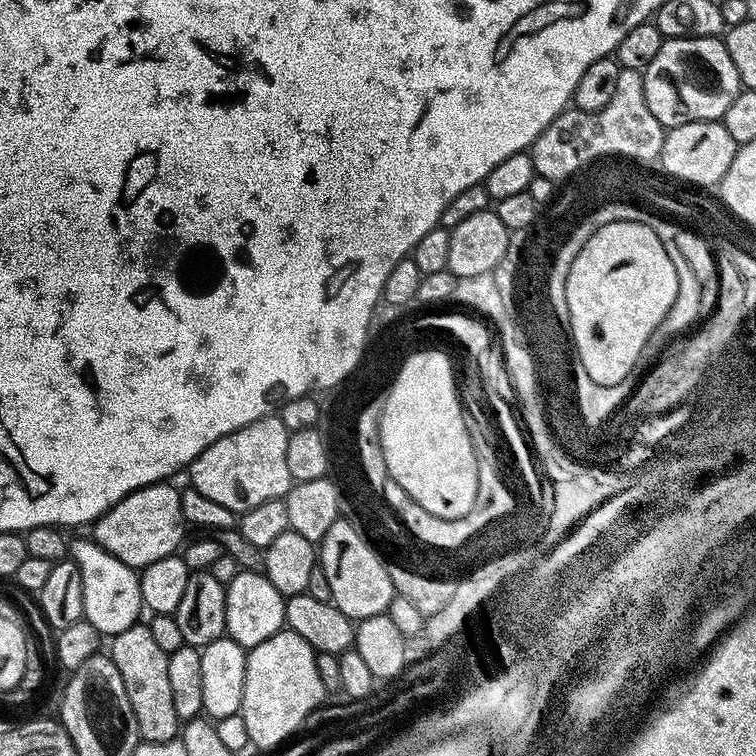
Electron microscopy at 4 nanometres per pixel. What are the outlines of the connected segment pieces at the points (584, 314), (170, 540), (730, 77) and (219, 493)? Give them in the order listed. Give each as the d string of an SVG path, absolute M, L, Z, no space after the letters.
M610 222L598 229L590 242L578 250L578 258L574 258L566 278L568 326L576 348L575 359L580 360L582 371L603 388L624 384L627 376L633 375L642 346L666 318L677 294L678 274L670 262L668 248L650 226L642 226L642 222Z
M172 482L147 484L145 488L131 492L109 512L102 514L91 525L90 531L91 539L102 546L102 550L114 554L114 558L137 570L150 566L150 562L158 562L158 558L177 555L178 549L186 540L180 488L172 485Z
M674 38L665 40L654 54L654 62L643 70L646 106L664 129L677 128L691 120L723 121L730 102L742 91L738 70L730 62L730 50L723 39Z
M269 414L218 438L188 465L186 476L192 479L191 488L237 514L254 510L262 502L285 499L294 483L290 466L286 466L289 435L279 415Z

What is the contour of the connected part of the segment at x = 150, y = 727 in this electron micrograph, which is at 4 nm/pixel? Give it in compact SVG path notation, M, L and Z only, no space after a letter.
M137 622L111 637L110 655L118 674L122 674L122 686L126 686L126 698L130 698L130 710L138 722L140 738L146 744L161 744L177 739L182 732L180 715L174 710L174 698L170 698L168 685L168 658L154 642L147 623Z

